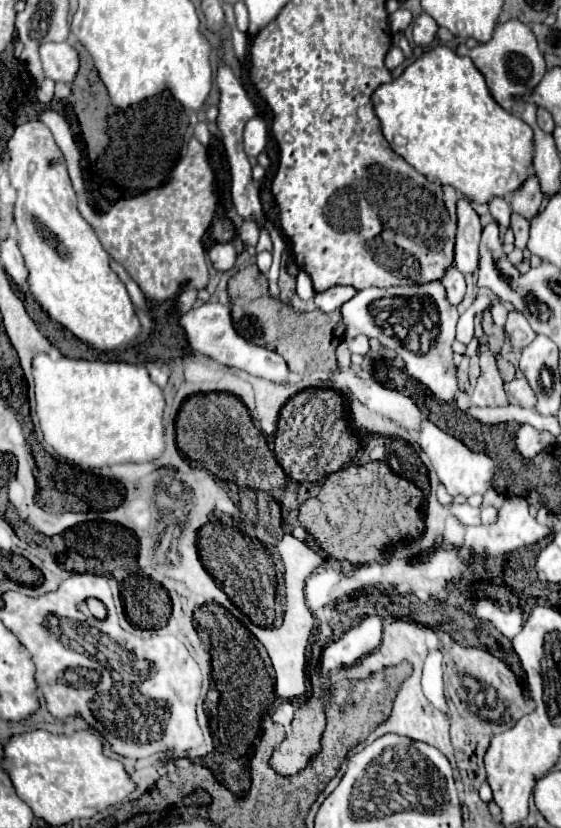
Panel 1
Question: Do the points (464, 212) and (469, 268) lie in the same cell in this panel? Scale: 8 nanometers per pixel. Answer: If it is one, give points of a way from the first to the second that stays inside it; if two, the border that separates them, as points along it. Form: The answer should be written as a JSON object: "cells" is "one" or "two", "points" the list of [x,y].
{"cells":"one","points":[[463,258]]}

